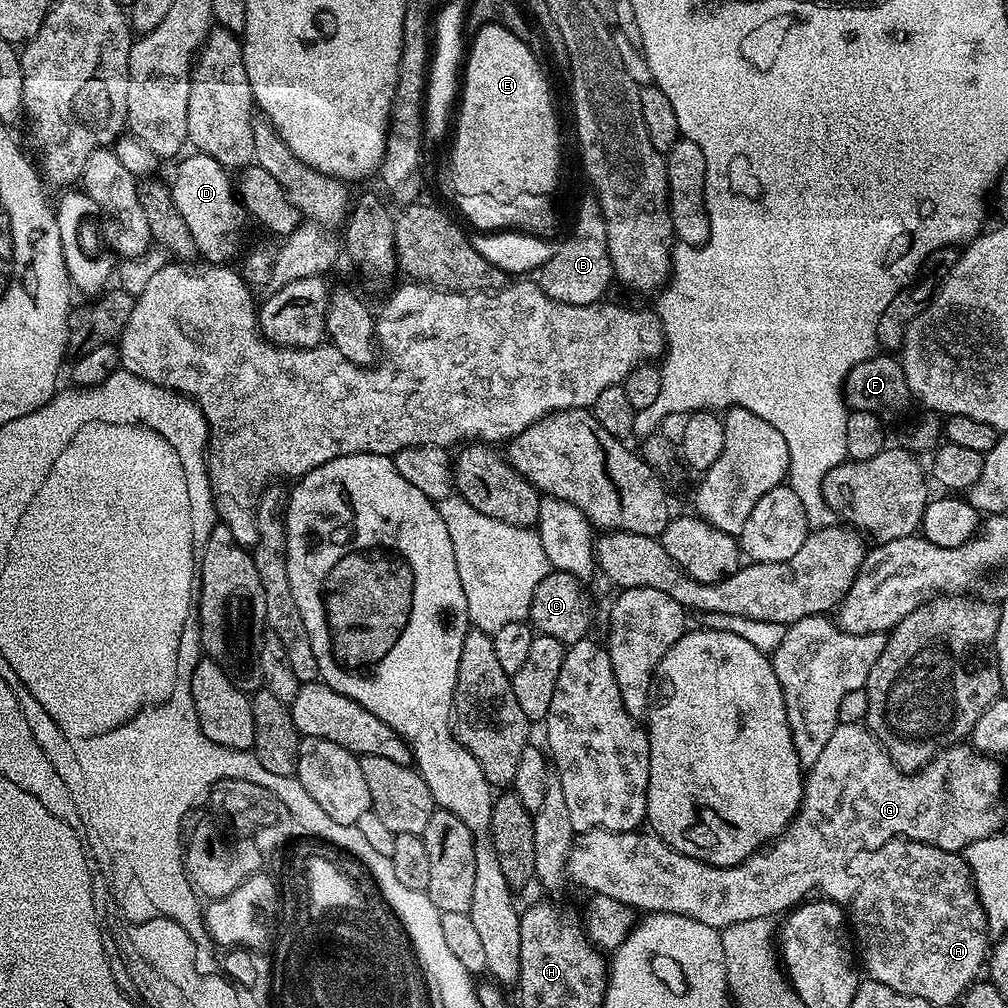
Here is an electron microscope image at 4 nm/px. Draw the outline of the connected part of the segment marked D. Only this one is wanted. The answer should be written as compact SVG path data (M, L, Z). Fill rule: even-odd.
M193 151L191 155L185 155L179 161L181 164L177 166L172 180L170 179L174 206L177 207L178 213L182 214L182 218L186 220L186 226L190 226L190 234L194 234L197 253L209 264L227 265L232 262L236 251L240 248L240 235L244 232L244 220L246 221L244 206L238 199L233 177L228 177L231 176L229 169L214 162L214 158L210 158L210 154Z

